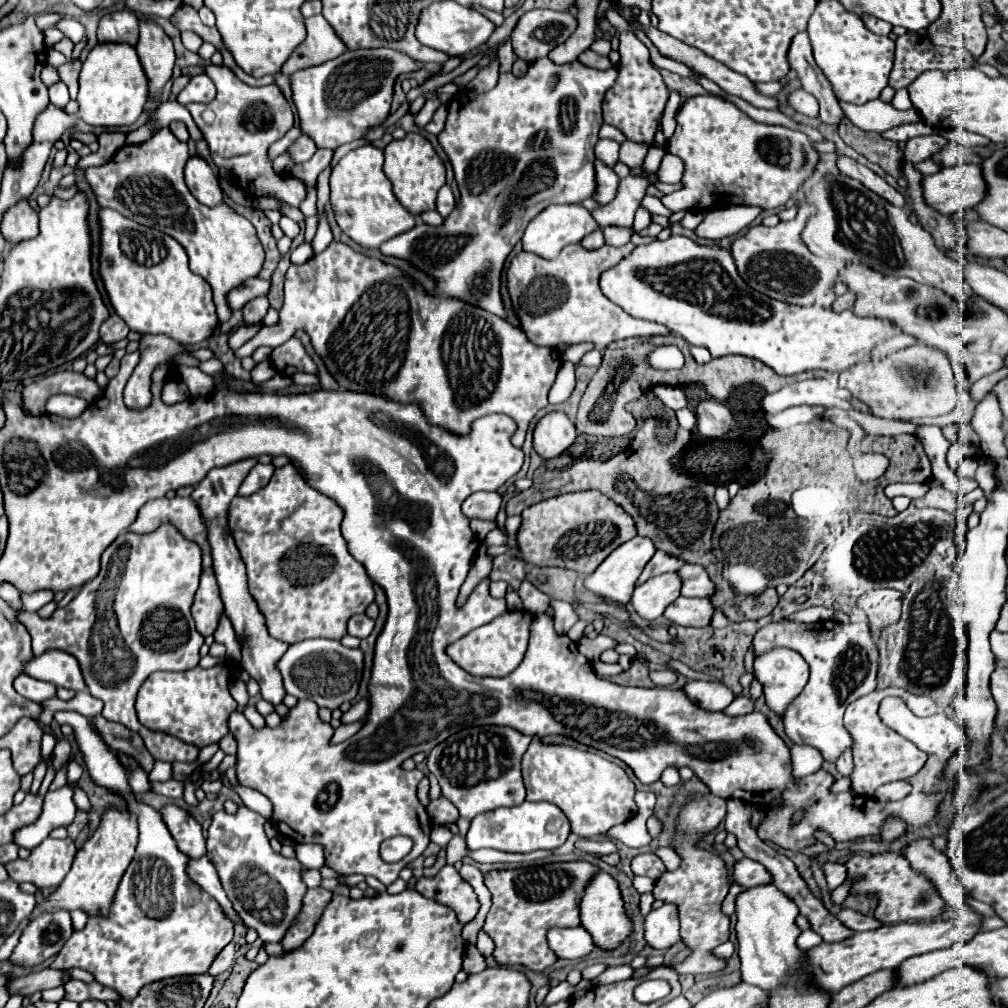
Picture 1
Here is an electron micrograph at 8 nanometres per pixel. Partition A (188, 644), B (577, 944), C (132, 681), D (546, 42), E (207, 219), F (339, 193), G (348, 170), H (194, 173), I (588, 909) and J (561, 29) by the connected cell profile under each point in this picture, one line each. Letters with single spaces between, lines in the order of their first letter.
A C
B
D J
E
F G
H
I

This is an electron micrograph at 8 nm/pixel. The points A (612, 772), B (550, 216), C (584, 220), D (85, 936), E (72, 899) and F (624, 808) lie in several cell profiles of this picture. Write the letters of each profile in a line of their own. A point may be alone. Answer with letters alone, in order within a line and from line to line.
A F
B C
D
E

